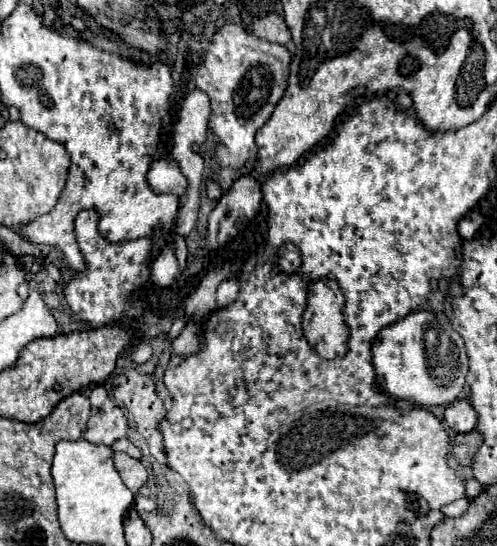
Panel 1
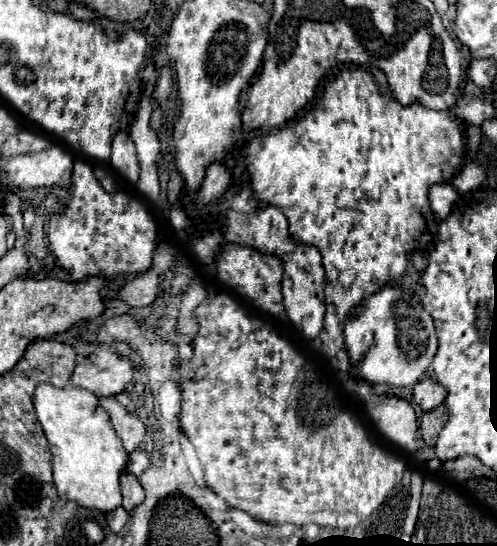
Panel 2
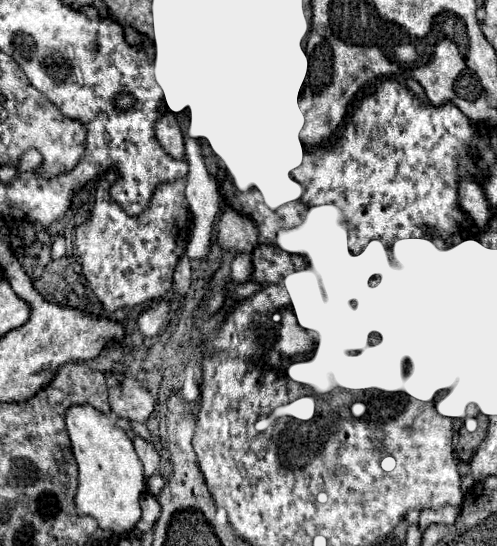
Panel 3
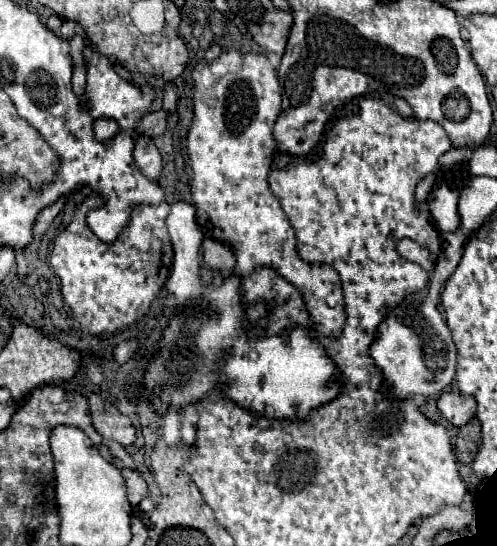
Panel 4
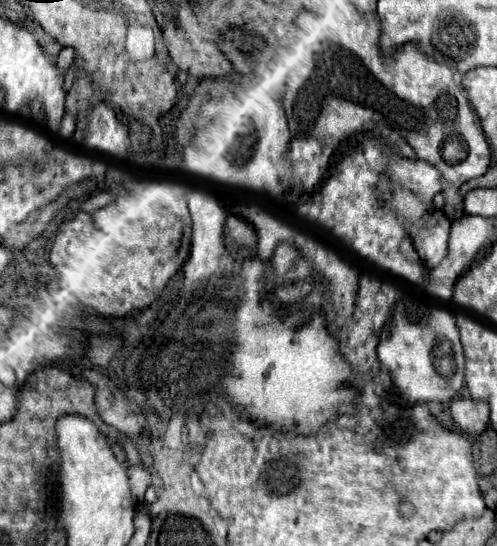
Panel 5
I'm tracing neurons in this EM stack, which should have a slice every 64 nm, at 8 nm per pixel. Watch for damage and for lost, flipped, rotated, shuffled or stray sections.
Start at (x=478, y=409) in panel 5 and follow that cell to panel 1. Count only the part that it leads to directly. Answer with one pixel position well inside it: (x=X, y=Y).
(x=461, y=415)

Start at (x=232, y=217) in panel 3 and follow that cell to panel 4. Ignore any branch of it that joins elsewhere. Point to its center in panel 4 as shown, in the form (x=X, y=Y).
(x=219, y=257)

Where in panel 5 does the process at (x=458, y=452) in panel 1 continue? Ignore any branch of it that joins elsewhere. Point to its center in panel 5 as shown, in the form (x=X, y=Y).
(x=492, y=454)

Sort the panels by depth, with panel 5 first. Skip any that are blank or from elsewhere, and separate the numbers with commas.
5, 4, 3, 2, 1

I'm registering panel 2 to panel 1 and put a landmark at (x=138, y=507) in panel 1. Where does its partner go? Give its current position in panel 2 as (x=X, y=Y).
(x=133, y=467)

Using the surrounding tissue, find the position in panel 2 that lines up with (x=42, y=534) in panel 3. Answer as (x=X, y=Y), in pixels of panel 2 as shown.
(x=21, y=521)

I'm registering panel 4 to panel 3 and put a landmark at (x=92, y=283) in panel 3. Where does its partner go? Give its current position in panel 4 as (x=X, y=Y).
(x=72, y=306)

